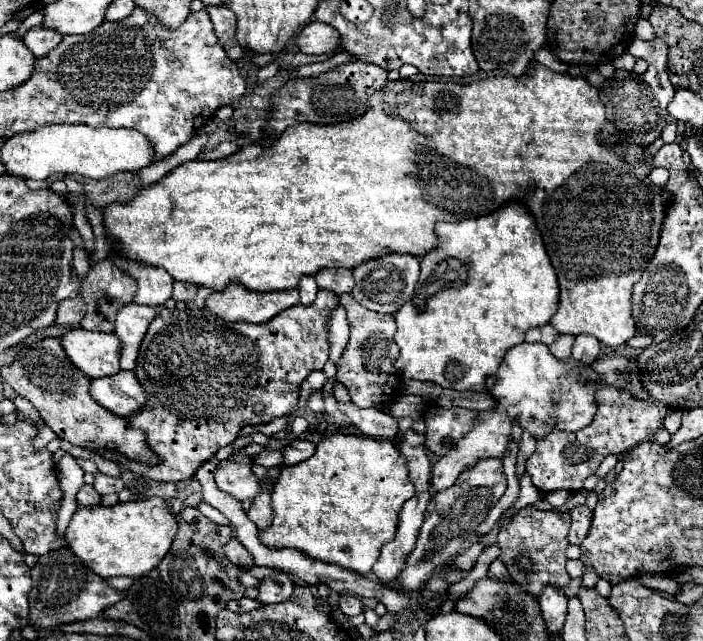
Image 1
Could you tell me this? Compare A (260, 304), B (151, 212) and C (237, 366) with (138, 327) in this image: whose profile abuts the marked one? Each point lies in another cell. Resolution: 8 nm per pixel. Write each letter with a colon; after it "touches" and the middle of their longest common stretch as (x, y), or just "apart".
A: apart
B: apart
C: touches (142, 339)

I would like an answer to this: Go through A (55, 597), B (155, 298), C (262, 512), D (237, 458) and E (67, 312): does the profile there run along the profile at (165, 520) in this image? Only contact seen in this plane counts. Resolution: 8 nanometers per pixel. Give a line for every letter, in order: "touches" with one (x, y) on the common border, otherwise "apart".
A: touches (84, 562)
B: apart
C: apart
D: apart
E: apart

